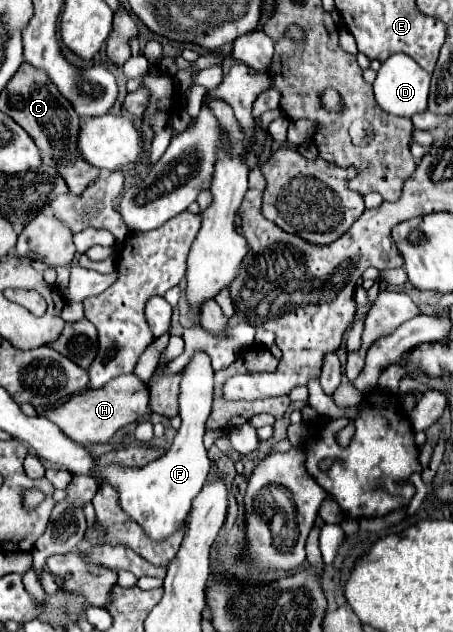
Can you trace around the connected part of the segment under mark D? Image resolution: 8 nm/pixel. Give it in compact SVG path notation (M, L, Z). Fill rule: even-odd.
M393 54L391 58L387 58L381 64L381 68L377 72L377 80L373 82L375 100L381 106L381 110L385 110L389 114L413 116L413 114L427 110L429 82L431 82L431 76L417 62L413 62L413 58L409 58L405 54Z

